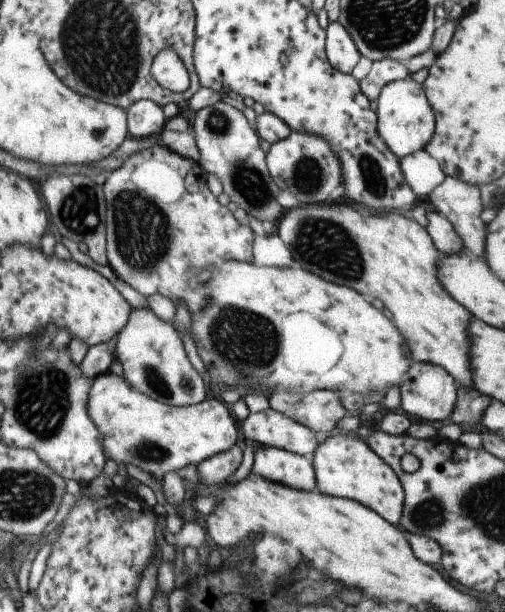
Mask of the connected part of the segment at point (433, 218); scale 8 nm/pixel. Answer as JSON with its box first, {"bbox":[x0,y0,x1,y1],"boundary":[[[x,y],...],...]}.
{"bbox":[424,211,463,254],"boundary":[[[427,211],[424,227],[437,252],[449,254],[463,249],[460,238],[453,230],[451,223],[445,218],[445,215],[439,212]]]}

